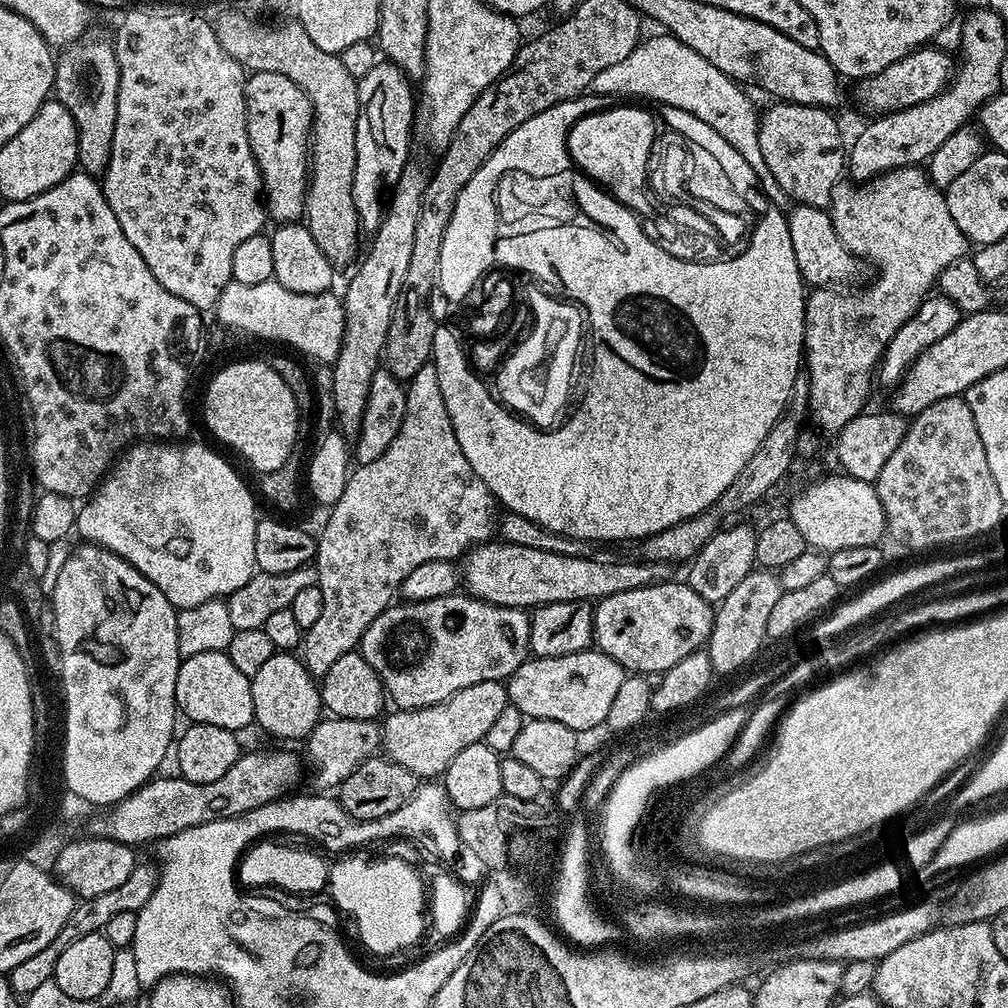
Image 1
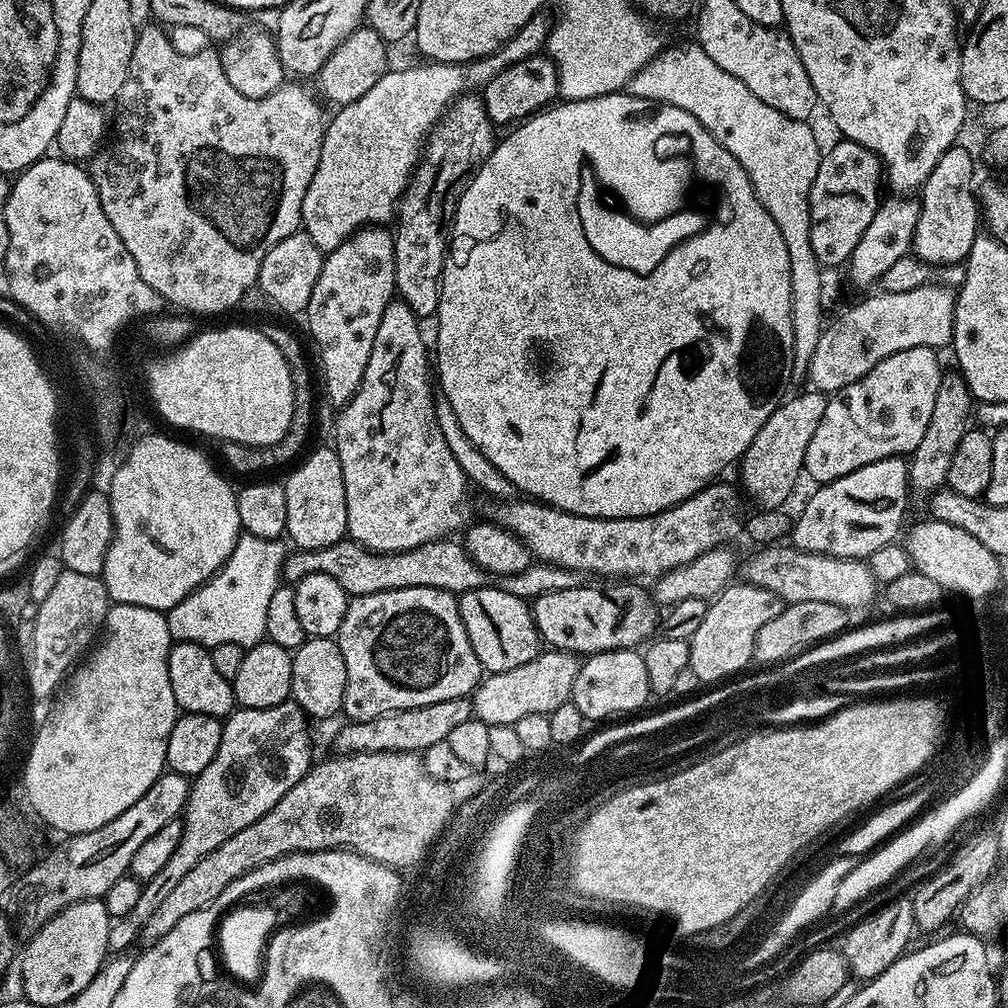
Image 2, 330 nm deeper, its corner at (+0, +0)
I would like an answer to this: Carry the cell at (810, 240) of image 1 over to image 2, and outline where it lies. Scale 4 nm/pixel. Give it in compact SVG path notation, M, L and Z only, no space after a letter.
M954 146L938 158L934 170L930 170L930 178L926 178L923 188L918 193L920 213L918 214L918 226L914 230L911 251L917 260L933 266L941 264L964 264L970 254L970 246L974 246L974 238L981 231L982 213L978 203L978 192L972 188L972 175L976 172L976 164L972 156L961 146Z

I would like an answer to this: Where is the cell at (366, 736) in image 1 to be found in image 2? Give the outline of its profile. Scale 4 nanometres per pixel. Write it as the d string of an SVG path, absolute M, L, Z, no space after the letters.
M467 696L434 702L430 706L409 708L406 712L389 712L376 720L353 720L336 736L337 753L346 752L415 752L423 754L430 746L447 740L454 726L473 719L472 701Z

